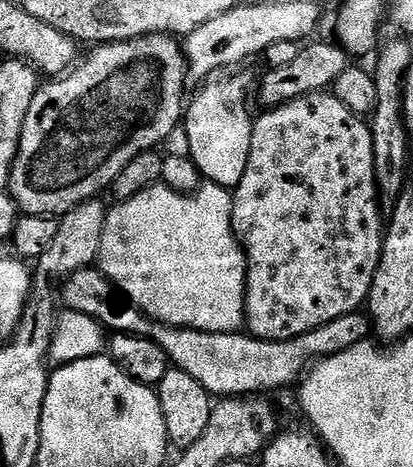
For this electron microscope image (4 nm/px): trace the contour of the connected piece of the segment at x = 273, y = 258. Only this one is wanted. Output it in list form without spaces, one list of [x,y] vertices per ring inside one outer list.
[[[323,91],[321,93],[309,93],[300,99],[285,101],[282,105],[275,105],[265,110],[266,114],[262,118],[254,121],[254,130],[252,131],[252,151],[248,155],[248,167],[244,167],[244,179],[240,179],[238,186],[232,191],[234,206],[232,207],[232,227],[239,243],[242,244],[242,250],[246,253],[246,323],[245,328],[249,336],[259,337],[262,341],[287,341],[293,337],[304,335],[316,327],[324,327],[324,323],[332,323],[332,319],[340,319],[340,315],[359,312],[367,304],[372,279],[376,275],[376,267],[382,258],[382,238],[384,236],[384,210],[380,204],[378,188],[376,187],[376,159],[374,158],[374,147],[372,145],[372,135],[370,134],[369,124],[363,118],[357,117],[352,110],[344,107],[340,99],[334,96],[333,92]]]

